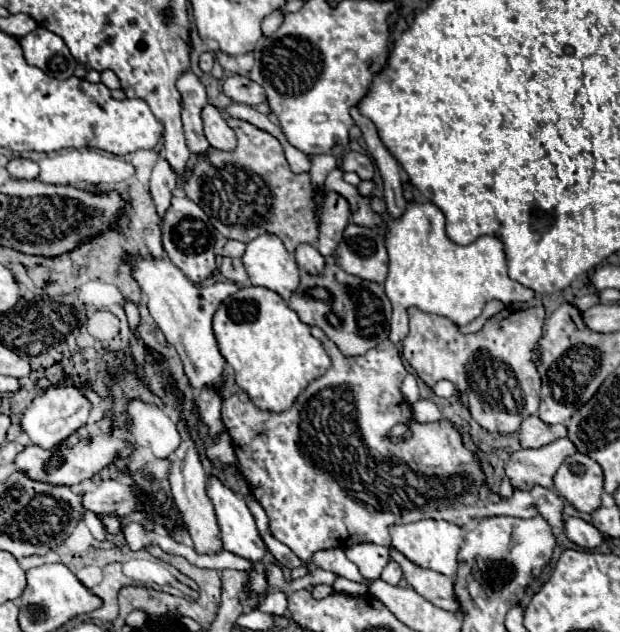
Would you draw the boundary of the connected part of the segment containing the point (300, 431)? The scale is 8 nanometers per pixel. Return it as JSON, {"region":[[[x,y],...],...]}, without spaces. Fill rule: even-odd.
{"region":[[[311,327],[311,335],[319,339],[329,353],[331,367],[323,377],[309,383],[309,387],[287,411],[273,413],[257,409],[245,391],[223,399],[221,407],[221,421],[233,439],[239,473],[247,477],[245,481],[251,495],[269,515],[273,537],[285,543],[301,561],[309,561],[309,557],[319,549],[347,549],[357,543],[389,547],[389,525],[411,523],[419,519],[445,519],[467,525],[469,519],[491,515],[541,515],[551,527],[563,527],[565,501],[555,491],[533,487],[529,493],[517,491],[511,499],[503,501],[499,495],[489,491],[473,455],[463,447],[461,435],[447,419],[427,425],[411,421],[411,407],[399,391],[407,371],[397,347],[389,339],[365,355],[345,357],[319,327]],[[401,421],[411,423],[413,435],[409,441],[391,443],[385,439],[385,431],[389,431],[385,423]]]}

